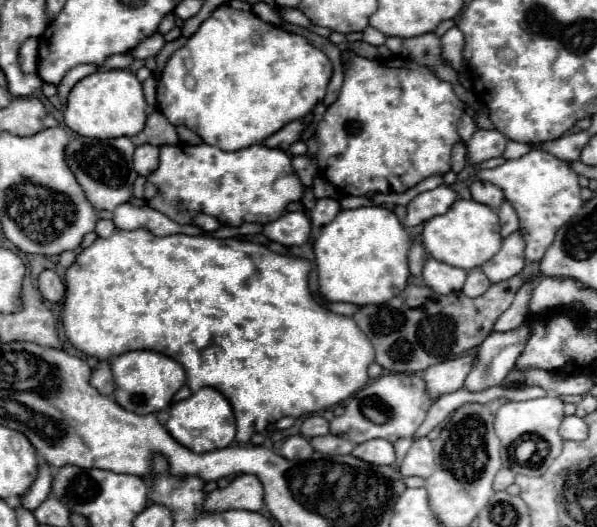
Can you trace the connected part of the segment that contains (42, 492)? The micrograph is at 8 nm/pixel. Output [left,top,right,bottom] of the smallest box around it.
[21,466,51,510]

